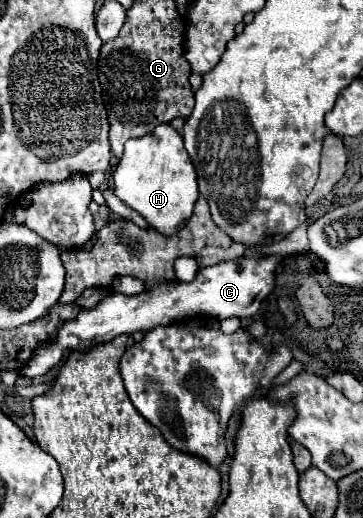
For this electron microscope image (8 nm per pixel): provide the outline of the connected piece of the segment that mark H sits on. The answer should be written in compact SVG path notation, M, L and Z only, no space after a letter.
M163 124L143 138L129 140L125 144L125 154L113 172L115 196L139 212L149 226L165 236L173 236L183 228L183 224L191 218L199 196L195 168L191 166L189 154L183 150L181 134L169 124Z

